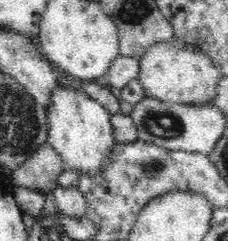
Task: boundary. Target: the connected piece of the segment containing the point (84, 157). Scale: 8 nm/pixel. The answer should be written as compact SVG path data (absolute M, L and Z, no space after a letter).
M60 85L53 89L53 105L46 113L48 142L64 161L65 168L74 169L88 177L103 177L105 167L111 165L115 145L115 130L111 123L112 115L98 102L84 93L66 90Z

